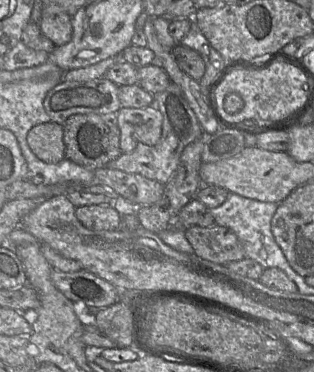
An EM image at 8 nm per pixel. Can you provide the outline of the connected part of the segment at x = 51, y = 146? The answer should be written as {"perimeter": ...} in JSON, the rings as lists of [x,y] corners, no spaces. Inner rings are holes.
{"perimeter":[[[55,122],[39,124],[27,133],[27,143],[43,162],[56,164],[65,158],[63,126]]]}

